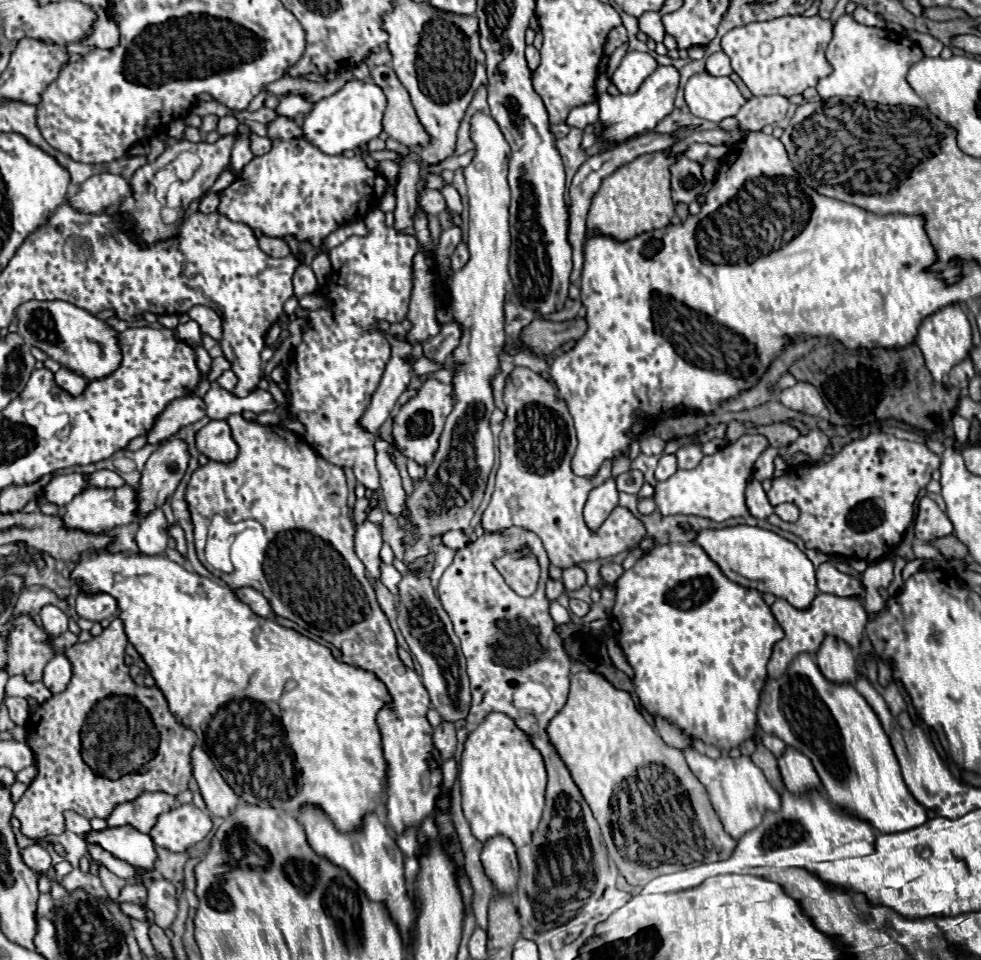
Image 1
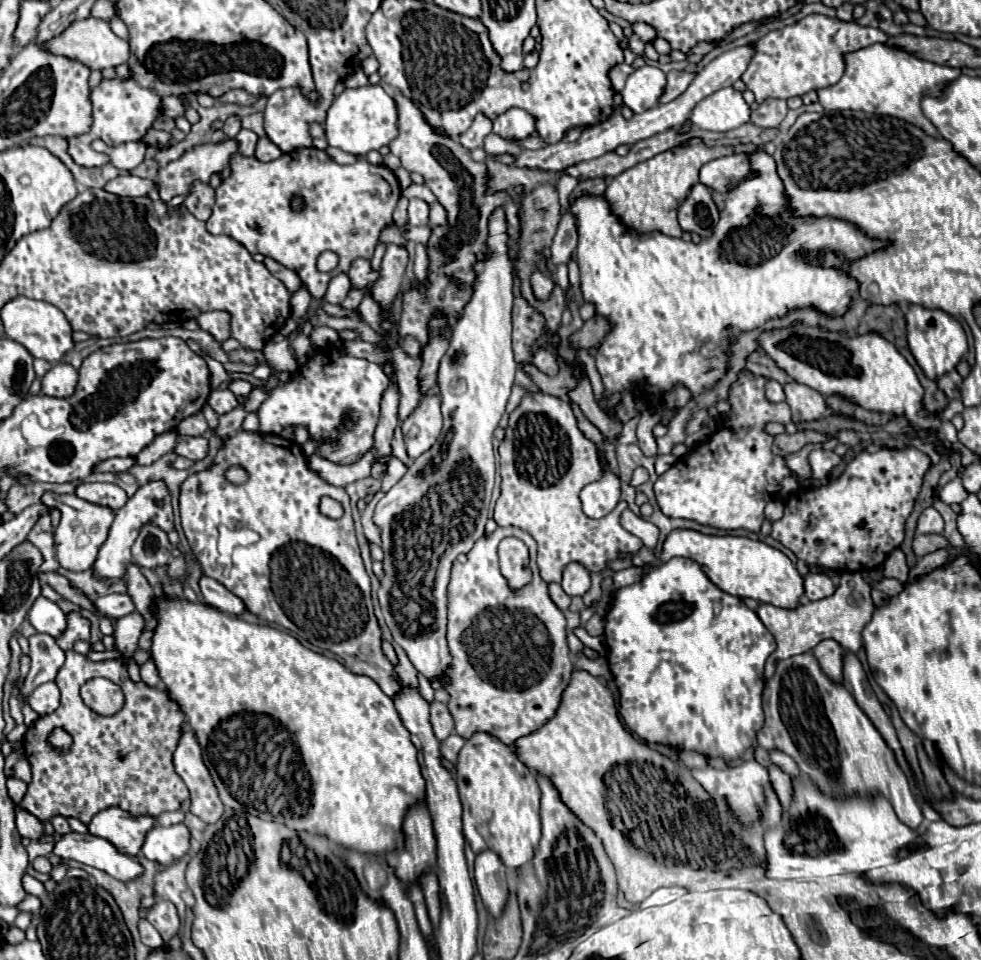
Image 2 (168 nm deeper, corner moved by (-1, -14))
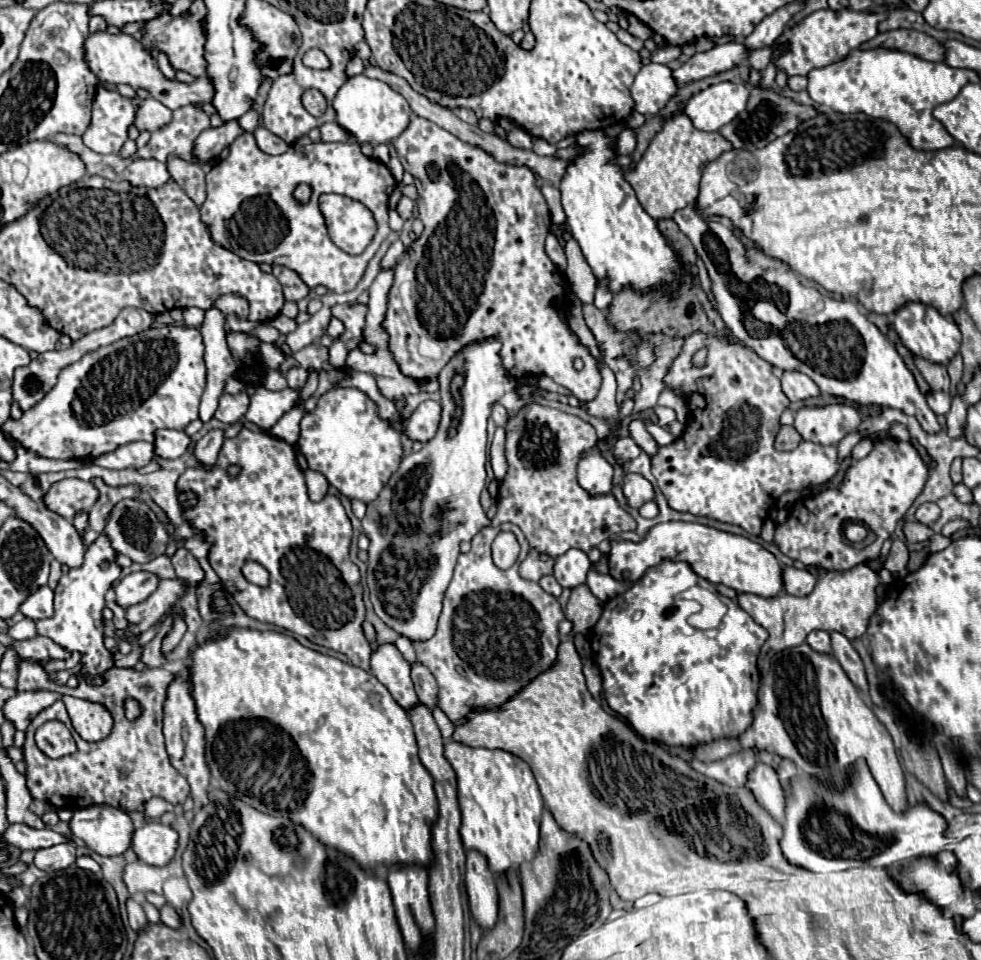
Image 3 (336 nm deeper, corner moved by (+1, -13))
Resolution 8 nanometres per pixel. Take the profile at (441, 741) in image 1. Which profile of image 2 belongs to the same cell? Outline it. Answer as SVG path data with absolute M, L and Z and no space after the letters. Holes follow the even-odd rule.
M439 701L431 703L431 725L433 725L433 733L439 741L445 741L455 731L455 723L453 723L453 717L451 717L447 705L443 705Z

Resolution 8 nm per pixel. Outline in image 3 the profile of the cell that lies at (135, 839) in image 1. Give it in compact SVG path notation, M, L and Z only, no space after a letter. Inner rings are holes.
M9 824L9 828L3 834L3 840L19 850L37 850L37 848L49 848L55 846L59 842L69 842L67 838L63 838L61 834L53 832L51 828L31 828L27 824Z

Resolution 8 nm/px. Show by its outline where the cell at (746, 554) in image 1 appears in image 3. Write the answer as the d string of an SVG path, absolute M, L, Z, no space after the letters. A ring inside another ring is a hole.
M693 522L655 524L641 538L641 542L613 540L611 552L609 552L609 574L615 580L637 582L643 578L647 568L661 564L661 560L675 560L675 562L683 560L693 568L697 576L713 584L725 584L737 592L751 592L751 594L769 598L783 588L781 566L771 552L751 542L749 538L727 534L711 526L693 524Z

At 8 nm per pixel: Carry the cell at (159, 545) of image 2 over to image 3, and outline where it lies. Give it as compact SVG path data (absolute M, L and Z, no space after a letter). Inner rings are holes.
M133 498L119 500L113 506L113 510L109 512L109 518L105 522L103 534L109 538L111 548L115 548L117 552L129 556L133 562L139 562L139 564L145 564L151 558L163 554L167 548L167 542L169 542L169 536L167 536L163 524L159 522L159 518L155 516L155 512L145 502L133 500Z

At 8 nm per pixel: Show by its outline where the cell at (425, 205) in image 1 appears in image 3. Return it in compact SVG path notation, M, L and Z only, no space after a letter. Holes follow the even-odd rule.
M401 196L401 200L399 200L399 204L397 204L397 214L403 218L403 220L407 220L407 218L413 218L413 200L409 200L407 196Z

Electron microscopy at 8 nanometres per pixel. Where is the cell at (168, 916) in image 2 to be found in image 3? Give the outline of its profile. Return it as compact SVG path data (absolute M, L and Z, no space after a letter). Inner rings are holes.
M165 904L165 906L161 908L161 922L167 924L167 926L171 926L171 928L179 928L179 926L181 926L179 914L177 914L175 908L169 906L169 904Z

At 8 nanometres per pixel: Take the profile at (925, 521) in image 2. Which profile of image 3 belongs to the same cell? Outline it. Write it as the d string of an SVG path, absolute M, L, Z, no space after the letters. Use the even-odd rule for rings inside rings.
M933 502L921 504L921 506L917 508L917 512L915 512L915 520L923 522L923 524L927 524L927 526L931 526L937 518L939 518L939 506L933 504Z

